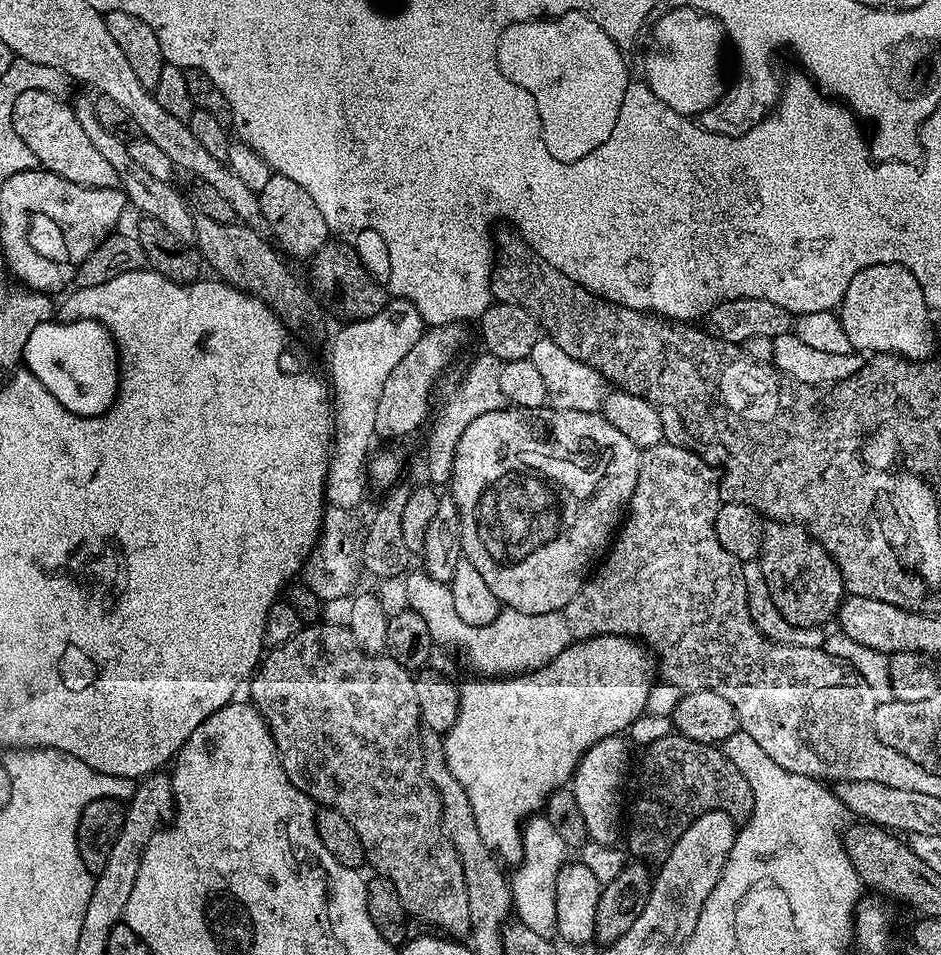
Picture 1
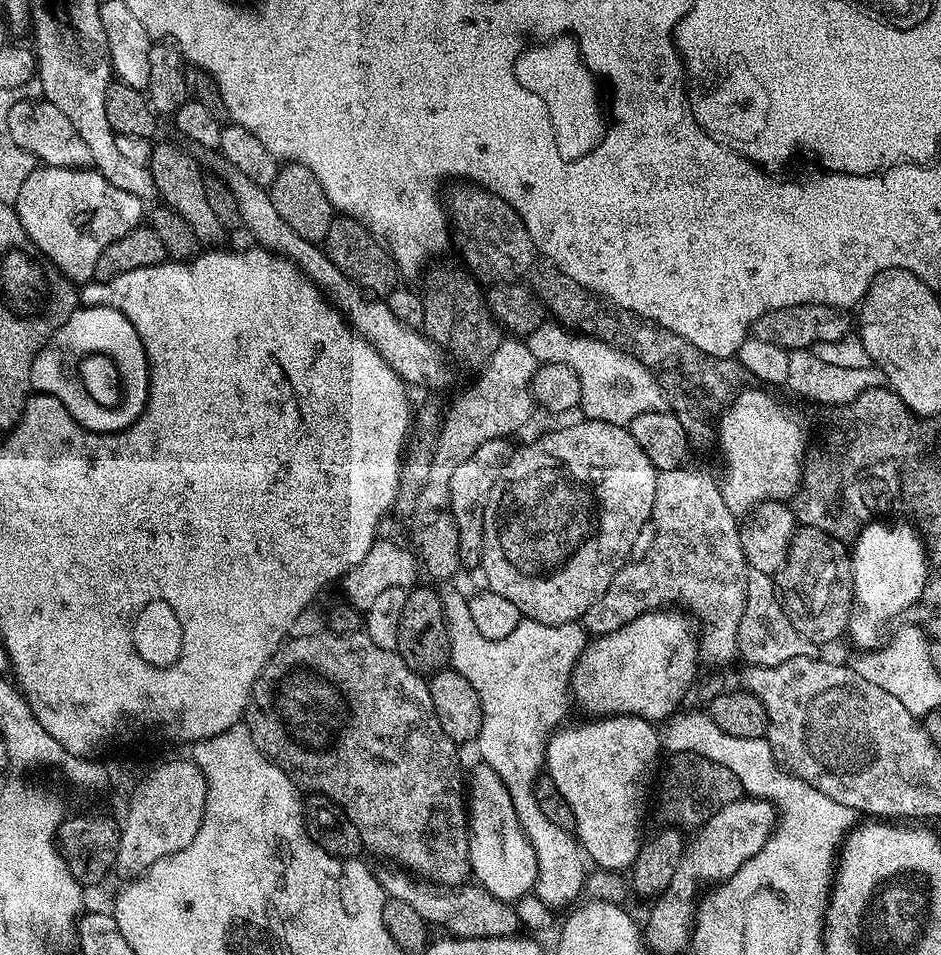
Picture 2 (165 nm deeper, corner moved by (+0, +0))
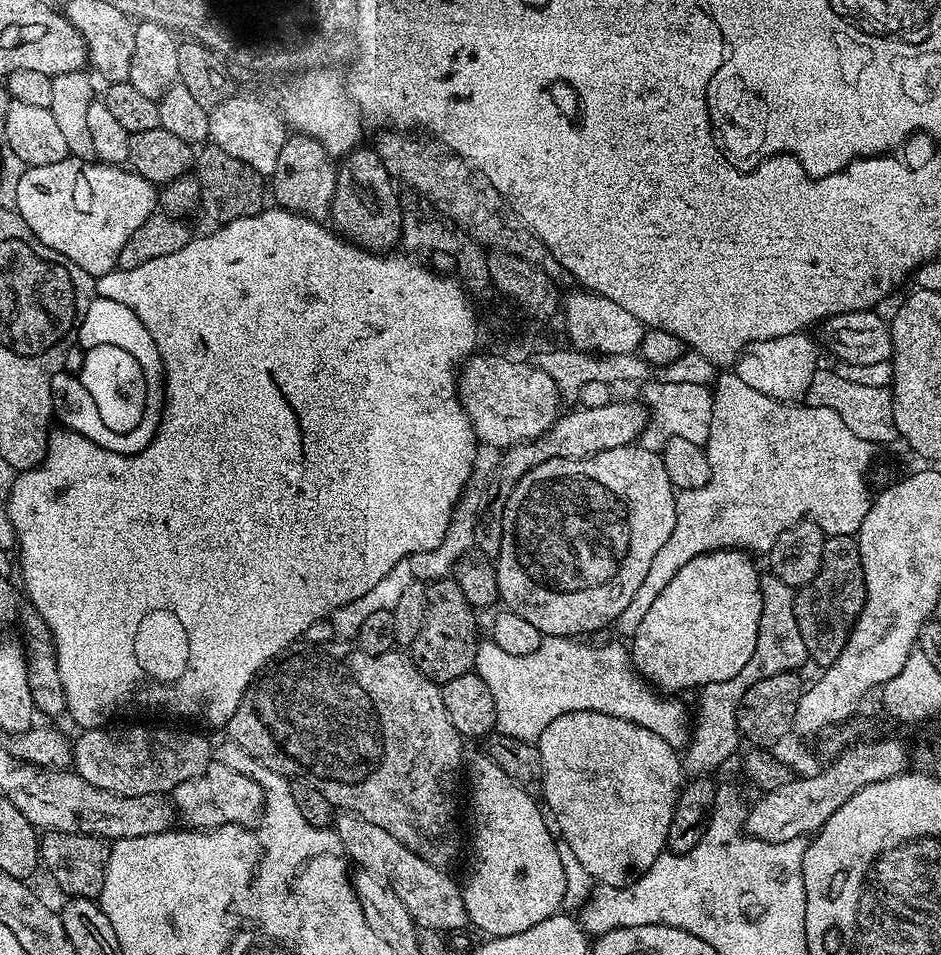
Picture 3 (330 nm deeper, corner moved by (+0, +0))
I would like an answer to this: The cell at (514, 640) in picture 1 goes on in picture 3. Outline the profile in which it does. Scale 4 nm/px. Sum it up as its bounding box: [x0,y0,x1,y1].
[476,636,680,741]

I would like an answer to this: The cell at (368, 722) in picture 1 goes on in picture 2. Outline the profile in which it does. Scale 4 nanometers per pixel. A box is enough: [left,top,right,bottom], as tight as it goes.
[242,630,470,885]

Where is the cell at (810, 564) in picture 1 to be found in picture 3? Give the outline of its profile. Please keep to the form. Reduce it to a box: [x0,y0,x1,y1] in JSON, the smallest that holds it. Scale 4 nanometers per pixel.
[794,536,865,666]

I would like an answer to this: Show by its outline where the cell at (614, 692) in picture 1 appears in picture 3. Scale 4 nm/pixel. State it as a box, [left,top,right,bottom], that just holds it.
[630,548,762,694]

